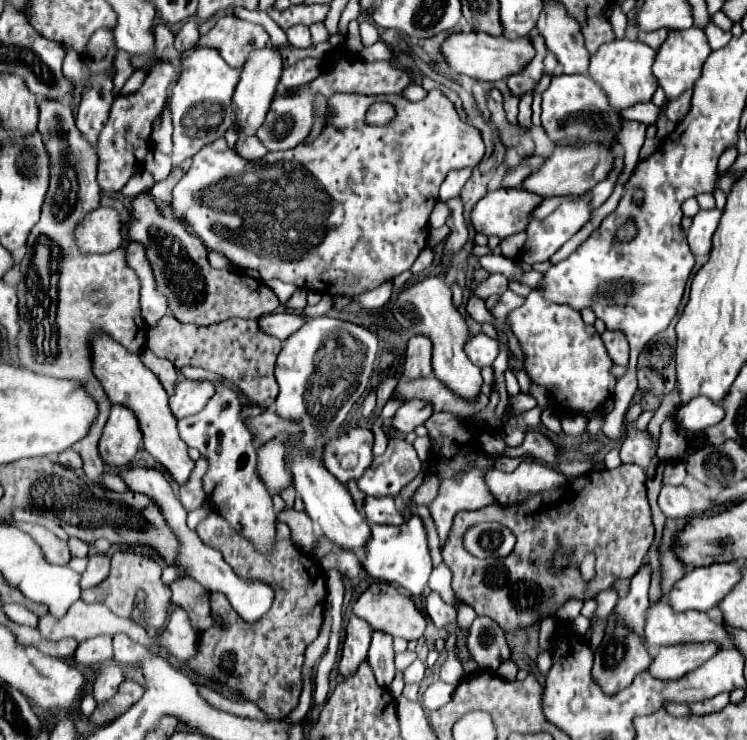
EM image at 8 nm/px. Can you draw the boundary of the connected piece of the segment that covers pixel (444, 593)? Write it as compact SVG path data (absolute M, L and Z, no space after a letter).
M439 565L439 567L431 573L431 577L429 577L429 587L431 587L433 591L437 591L447 605L455 607L455 601L457 601L457 599L455 599L455 593L453 593L453 589L451 589L451 571L449 571L447 565Z

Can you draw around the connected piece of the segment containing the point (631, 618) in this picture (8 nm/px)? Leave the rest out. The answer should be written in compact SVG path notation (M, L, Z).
M643 565L637 575L631 579L631 591L627 597L619 599L615 607L615 615L623 621L623 625L643 637L643 625L645 625L645 611L649 607L647 591L651 583L651 567Z

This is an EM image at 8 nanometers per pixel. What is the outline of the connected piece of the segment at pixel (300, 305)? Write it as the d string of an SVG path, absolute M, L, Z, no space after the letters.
M297 289L295 293L293 293L293 297L285 303L285 307L287 309L305 309L305 305L307 305L307 291L303 291L303 289Z

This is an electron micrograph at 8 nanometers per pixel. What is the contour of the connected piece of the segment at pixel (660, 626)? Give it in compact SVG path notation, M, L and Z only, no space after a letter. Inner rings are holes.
M657 601L649 607L649 617L645 625L647 645L649 647L663 647L663 645L679 645L679 643L715 643L725 647L731 641L731 633L725 625L715 623L707 613L701 611L683 611L675 613L667 601Z

